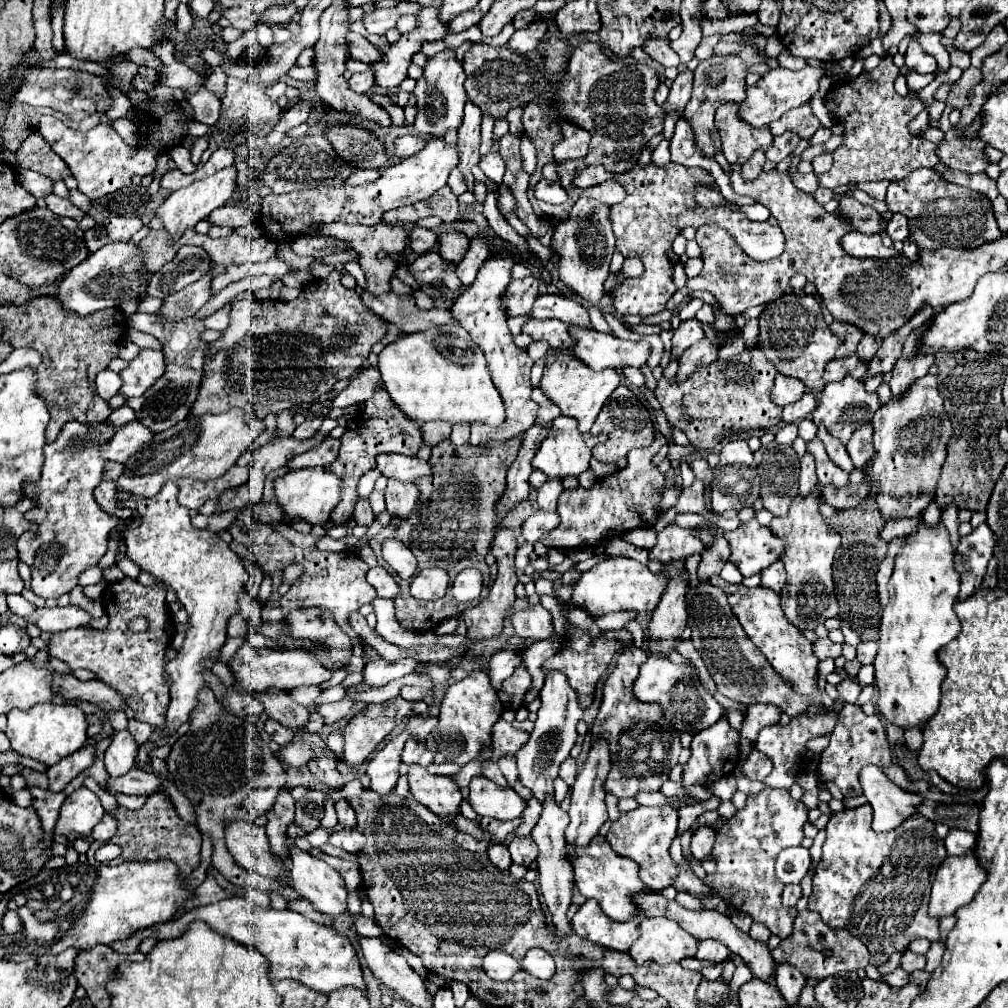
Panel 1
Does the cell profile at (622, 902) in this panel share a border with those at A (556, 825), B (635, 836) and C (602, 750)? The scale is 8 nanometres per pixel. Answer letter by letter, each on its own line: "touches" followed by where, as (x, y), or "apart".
A: touches (571, 865)
B: touches (628, 858)
C: touches (581, 847)

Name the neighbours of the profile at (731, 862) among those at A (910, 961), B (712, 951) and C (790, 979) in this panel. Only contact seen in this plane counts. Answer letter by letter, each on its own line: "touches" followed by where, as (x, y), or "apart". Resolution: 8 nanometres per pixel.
A: apart
B: apart
C: apart

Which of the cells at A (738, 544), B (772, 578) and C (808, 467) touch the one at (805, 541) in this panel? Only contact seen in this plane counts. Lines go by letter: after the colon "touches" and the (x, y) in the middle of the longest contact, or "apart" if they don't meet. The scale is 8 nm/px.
A: touches (780, 538)
B: touches (785, 575)
C: touches (809, 490)

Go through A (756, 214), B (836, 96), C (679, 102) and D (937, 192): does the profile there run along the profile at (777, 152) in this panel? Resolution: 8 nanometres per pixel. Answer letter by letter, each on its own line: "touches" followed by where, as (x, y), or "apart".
A: apart
B: apart
C: apart
D: apart

